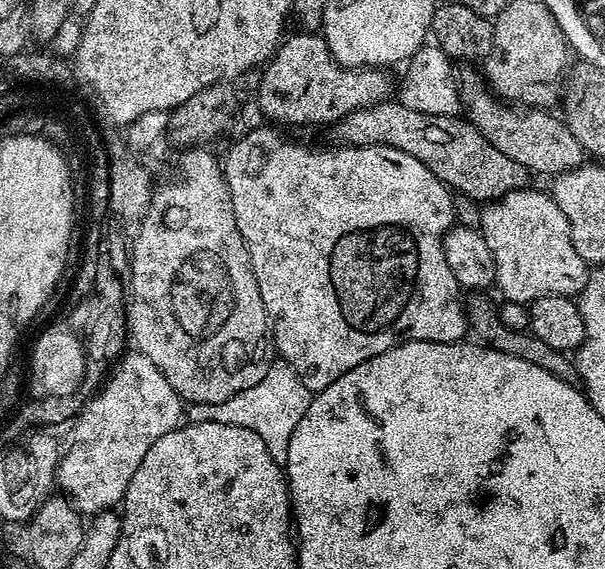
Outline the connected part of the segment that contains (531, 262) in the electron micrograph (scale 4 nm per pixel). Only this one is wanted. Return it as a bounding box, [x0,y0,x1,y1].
[480,188,588,304]

